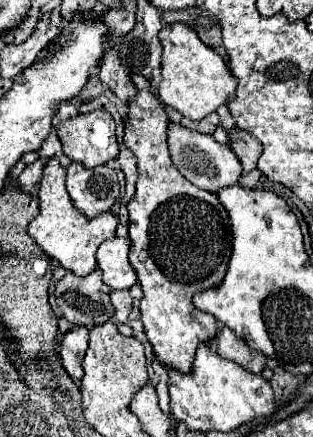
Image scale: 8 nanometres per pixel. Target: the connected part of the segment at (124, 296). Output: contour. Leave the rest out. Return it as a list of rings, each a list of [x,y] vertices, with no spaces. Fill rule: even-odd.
[[[125,289],[125,291],[111,291],[109,295],[111,295],[111,303],[115,305],[115,315],[113,315],[115,321],[125,323],[129,313],[131,313],[131,309],[133,309],[133,297],[131,297],[131,293]]]

